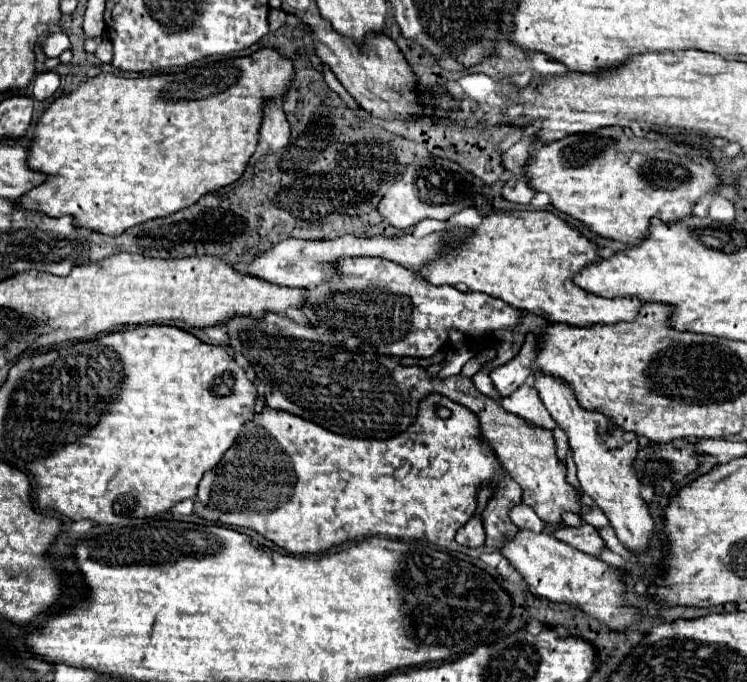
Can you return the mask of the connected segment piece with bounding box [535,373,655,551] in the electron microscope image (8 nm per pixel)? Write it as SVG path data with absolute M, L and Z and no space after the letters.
M535 373L535 389L551 417L555 419L557 427L567 433L569 447L573 451L573 461L577 465L577 477L581 483L581 491L587 493L607 515L611 527L615 529L619 541L629 551L647 551L647 545L653 537L655 523L649 515L647 503L639 493L639 479L635 473L635 457L639 451L637 435L625 433L623 429L615 429L613 421L601 413L589 413L579 409L573 391L565 381L557 381L555 377Z

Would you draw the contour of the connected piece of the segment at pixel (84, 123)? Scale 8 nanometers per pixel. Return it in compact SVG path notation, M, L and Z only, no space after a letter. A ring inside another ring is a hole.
M259 49L257 53L249 55L249 57L237 57L237 59L217 59L205 65L197 65L197 67L189 67L185 71L177 71L173 75L153 75L153 77L135 77L135 79L125 79L125 77L117 77L113 73L101 73L97 77L87 79L85 83L81 83L75 91L71 91L69 95L63 95L59 99L55 99L49 109L39 117L37 121L37 129L33 133L33 141L29 147L29 169L45 173L47 179L33 187L29 193L25 193L23 197L19 197L17 201L13 201L17 207L25 209L25 211L41 211L49 217L61 217L61 215L71 215L75 219L73 225L81 227L81 229L91 229L103 235L121 235L123 231L127 231L133 225L157 219L157 217L167 217L171 213L177 213L193 203L197 203L203 195L217 191L225 185L231 185L233 181L237 181L243 171L247 161L251 159L255 147L257 147L257 139L259 139L259 125L261 125L261 105L265 99L271 97L281 97L287 89L289 89L289 81L293 77L293 65L289 59L283 59L275 49Z

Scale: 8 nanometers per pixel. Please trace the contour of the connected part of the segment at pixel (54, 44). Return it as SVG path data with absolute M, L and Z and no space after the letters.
M53 31L49 37L43 39L41 49L45 53L45 57L59 57L63 51L67 51L71 47L69 37L63 31Z

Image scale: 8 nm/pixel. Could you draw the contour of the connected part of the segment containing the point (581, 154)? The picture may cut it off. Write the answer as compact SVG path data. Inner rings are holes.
M599 129L597 133L583 133L573 137L563 137L549 145L541 145L531 153L525 163L525 179L535 191L543 191L551 197L551 205L583 223L595 235L621 241L627 245L637 245L649 233L649 221L653 215L661 215L663 221L677 221L691 215L691 207L701 195L713 193L719 185L717 171L713 163L689 149L683 143L675 143L669 137L657 135L657 141L639 139L627 135L623 129Z

